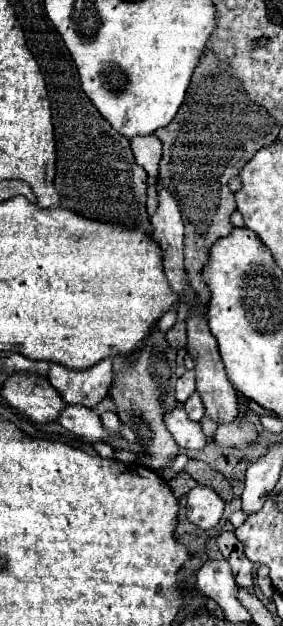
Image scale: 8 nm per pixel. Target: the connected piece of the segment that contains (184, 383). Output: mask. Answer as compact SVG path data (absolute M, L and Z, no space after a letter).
M186 370L186 374L180 376L178 382L176 382L176 398L178 398L178 402L184 404L194 390L196 390L196 374L194 374L194 370Z

